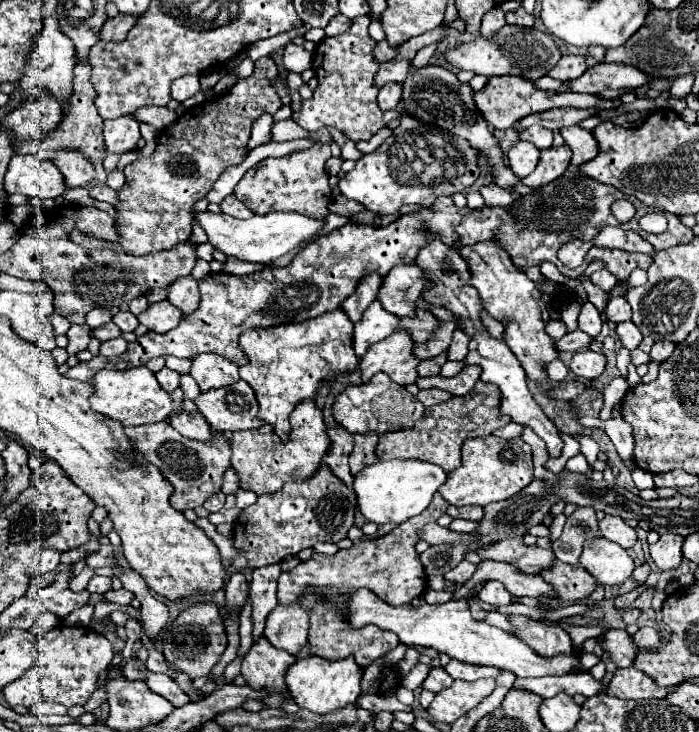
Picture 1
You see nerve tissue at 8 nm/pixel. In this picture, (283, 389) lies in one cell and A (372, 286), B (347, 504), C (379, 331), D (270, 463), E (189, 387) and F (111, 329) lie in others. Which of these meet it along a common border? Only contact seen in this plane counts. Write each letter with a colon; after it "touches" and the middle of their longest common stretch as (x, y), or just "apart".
A: touches (347, 315)
B: apart
C: touches (352, 344)
D: touches (288, 421)
E: apart
F: apart

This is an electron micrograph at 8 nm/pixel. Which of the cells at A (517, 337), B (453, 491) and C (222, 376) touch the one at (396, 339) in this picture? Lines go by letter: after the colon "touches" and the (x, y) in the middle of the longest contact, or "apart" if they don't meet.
A: apart
B: apart
C: apart

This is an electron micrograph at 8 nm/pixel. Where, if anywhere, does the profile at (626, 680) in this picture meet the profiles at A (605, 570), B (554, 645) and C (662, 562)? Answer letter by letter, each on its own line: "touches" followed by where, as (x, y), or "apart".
A: apart
B: apart
C: apart

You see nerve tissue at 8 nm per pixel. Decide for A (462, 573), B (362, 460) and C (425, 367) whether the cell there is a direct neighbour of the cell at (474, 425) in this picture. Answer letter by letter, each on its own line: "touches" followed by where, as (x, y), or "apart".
A: apart
B: touches (375, 448)
C: apart

